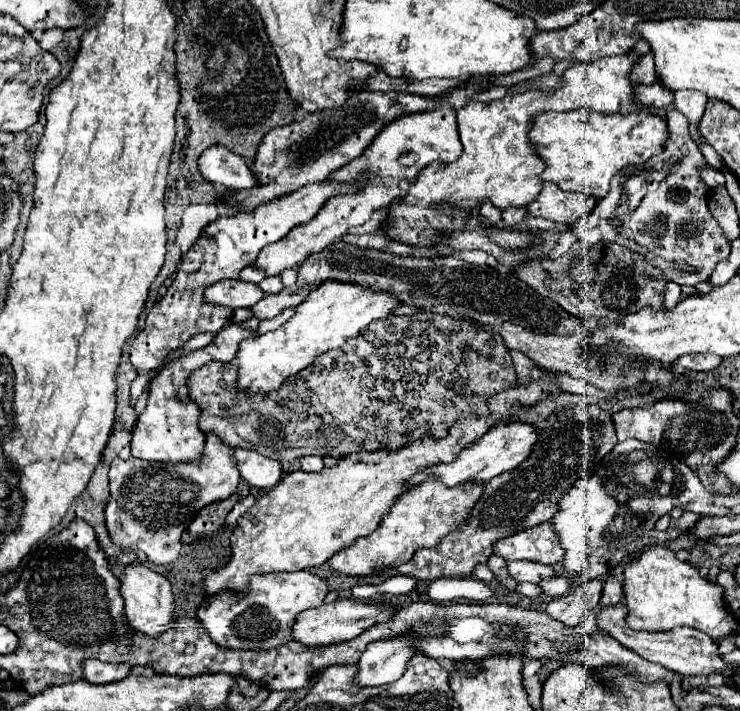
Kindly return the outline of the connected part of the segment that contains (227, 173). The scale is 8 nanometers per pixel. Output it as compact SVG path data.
M212 146L200 156L200 172L206 180L224 184L238 192L258 184L246 160L232 154L230 150L224 150L222 146Z

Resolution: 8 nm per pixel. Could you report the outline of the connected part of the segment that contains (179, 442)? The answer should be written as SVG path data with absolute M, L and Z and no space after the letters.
M230 324L230 326L226 326L226 330L220 330L218 336L206 348L182 356L158 372L158 376L150 382L150 388L148 388L146 408L138 416L138 422L132 430L132 442L130 442L132 456L142 458L142 460L172 462L172 464L180 464L180 462L192 462L192 464L196 462L198 464L200 462L202 450L204 450L204 434L200 434L198 424L196 424L198 416L200 416L200 408L184 396L186 376L190 372L194 372L196 368L208 364L210 360L230 362L236 356L240 342L250 336L252 336L252 332L242 330L236 324Z

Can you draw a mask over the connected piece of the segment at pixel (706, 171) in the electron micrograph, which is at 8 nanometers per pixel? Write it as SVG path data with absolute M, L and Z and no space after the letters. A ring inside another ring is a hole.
M702 168L702 170L700 170L700 176L702 176L702 180L704 180L710 188L724 186L724 174L722 174L720 170L714 170L714 168Z

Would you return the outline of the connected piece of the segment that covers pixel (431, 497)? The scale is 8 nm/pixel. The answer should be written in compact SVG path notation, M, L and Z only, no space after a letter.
M428 478L424 484L400 494L394 506L390 506L388 514L382 518L380 526L372 534L358 538L352 546L328 558L328 566L348 576L368 576L390 566L398 568L400 564L408 562L416 550L436 546L448 532L460 526L464 518L468 518L472 506L476 504L476 498L480 498L482 486L484 484L478 486L476 482L468 482L464 486L446 488L435 478Z

